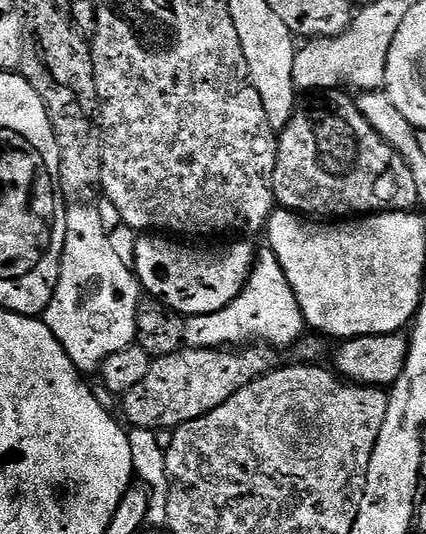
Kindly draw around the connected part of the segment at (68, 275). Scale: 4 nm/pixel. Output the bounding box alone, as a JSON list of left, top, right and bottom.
[41,202,141,374]

